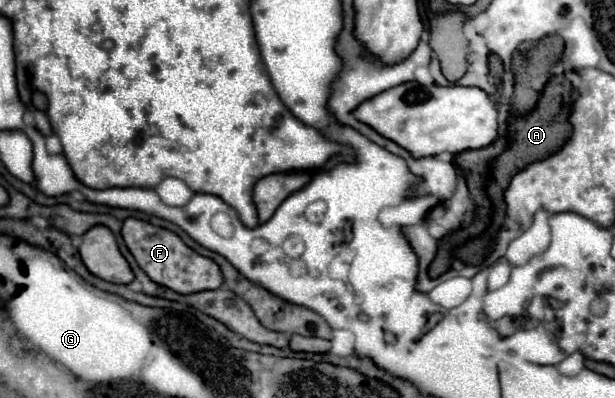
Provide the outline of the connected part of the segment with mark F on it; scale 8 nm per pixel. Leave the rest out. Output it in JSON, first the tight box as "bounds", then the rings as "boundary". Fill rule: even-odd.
{"bounds":[122,218,222,294],"boundary":[[[126,218],[122,226],[122,238],[136,258],[138,266],[154,280],[156,284],[162,284],[178,294],[192,294],[202,290],[216,290],[222,286],[222,272],[216,262],[210,258],[204,258],[190,250],[174,232],[152,226],[150,222],[138,220],[138,218]],[[186,260],[186,262],[180,262]]]}

